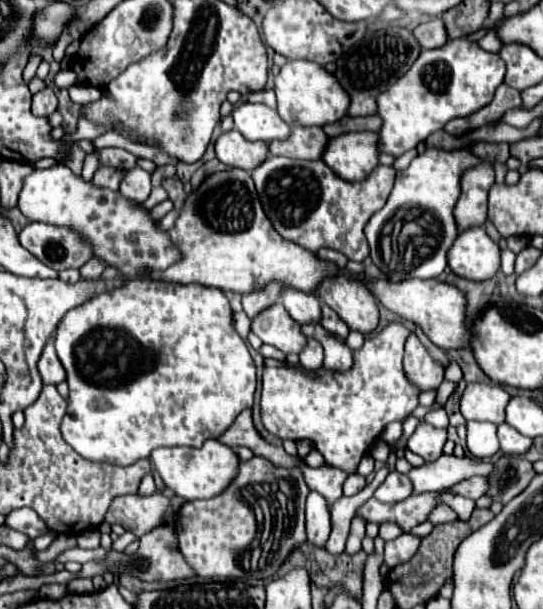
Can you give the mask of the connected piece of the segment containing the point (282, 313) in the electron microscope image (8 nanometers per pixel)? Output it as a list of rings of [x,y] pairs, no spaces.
[[[281,303],[267,307],[251,319],[251,333],[263,343],[281,349],[283,353],[299,353],[305,345],[301,325],[289,317]]]

